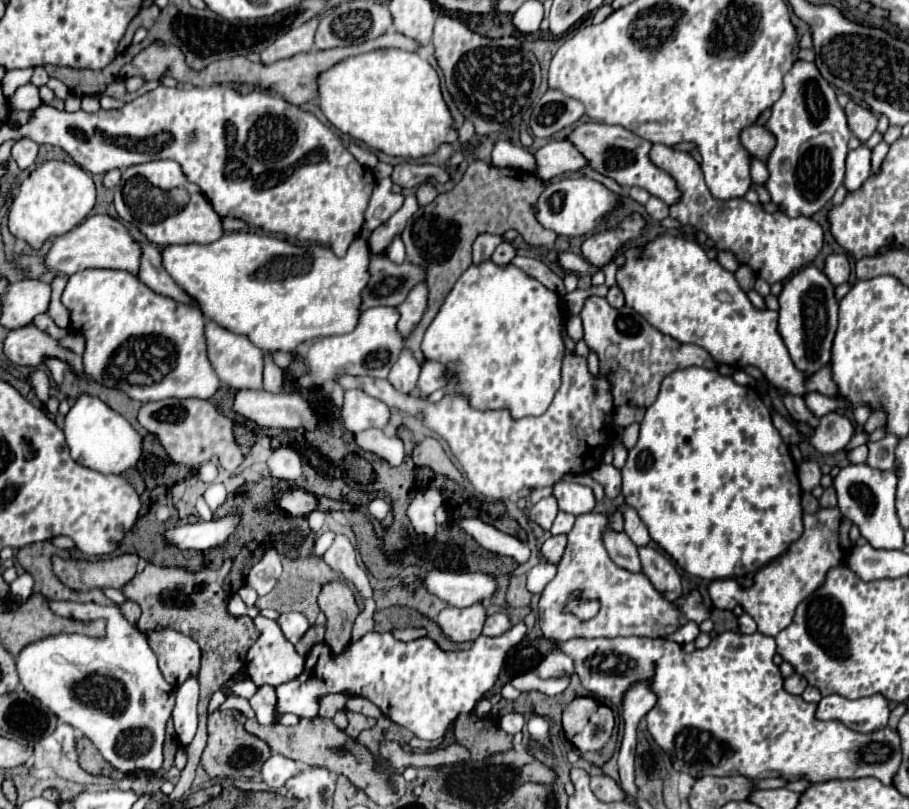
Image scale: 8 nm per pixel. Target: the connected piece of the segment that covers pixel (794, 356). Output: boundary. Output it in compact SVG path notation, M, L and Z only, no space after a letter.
M807 266L785 282L779 296L779 304L779 332L785 340L791 360L797 370L801 370L805 376L811 376L823 366L827 366L831 356L831 342L837 330L839 306L833 296L833 284L821 270L817 270L815 266Z

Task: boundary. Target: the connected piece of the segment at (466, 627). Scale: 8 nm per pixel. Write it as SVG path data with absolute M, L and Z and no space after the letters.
M475 602L467 608L443 608L437 616L437 624L453 642L471 642L481 636L485 618L485 606L481 602Z

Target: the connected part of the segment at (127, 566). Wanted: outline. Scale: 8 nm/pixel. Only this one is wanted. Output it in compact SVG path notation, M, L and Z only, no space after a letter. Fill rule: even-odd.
M121 554L109 560L65 560L53 556L55 576L73 590L93 590L93 588L121 588L135 576L137 554ZM117 558L117 560L115 560Z

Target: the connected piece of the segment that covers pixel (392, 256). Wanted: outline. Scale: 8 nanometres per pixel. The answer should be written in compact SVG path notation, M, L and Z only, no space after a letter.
M395 238L395 240L393 240L393 244L389 246L389 250L387 250L385 256L387 256L391 262L395 262L395 264L401 264L401 262L405 260L405 246L403 246L401 238Z

